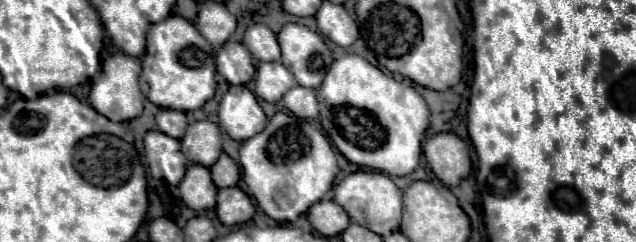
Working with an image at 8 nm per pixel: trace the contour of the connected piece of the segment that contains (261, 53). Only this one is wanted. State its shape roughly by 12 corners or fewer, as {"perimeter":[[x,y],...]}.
{"perimeter":[[251,25],[243,43],[255,61],[281,61],[267,25]]}

